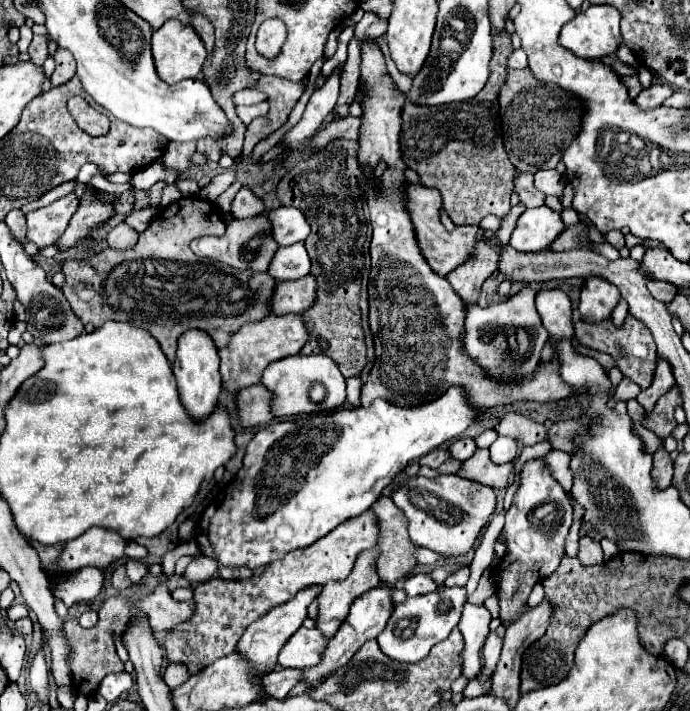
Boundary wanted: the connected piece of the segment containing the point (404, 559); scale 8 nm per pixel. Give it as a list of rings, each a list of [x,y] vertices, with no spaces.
[[[389,496],[379,498],[379,502],[375,502],[371,510],[383,526],[383,534],[379,538],[381,556],[377,560],[377,572],[381,576],[381,582],[395,584],[415,570],[415,552],[419,546],[415,546],[407,534],[409,520]]]

